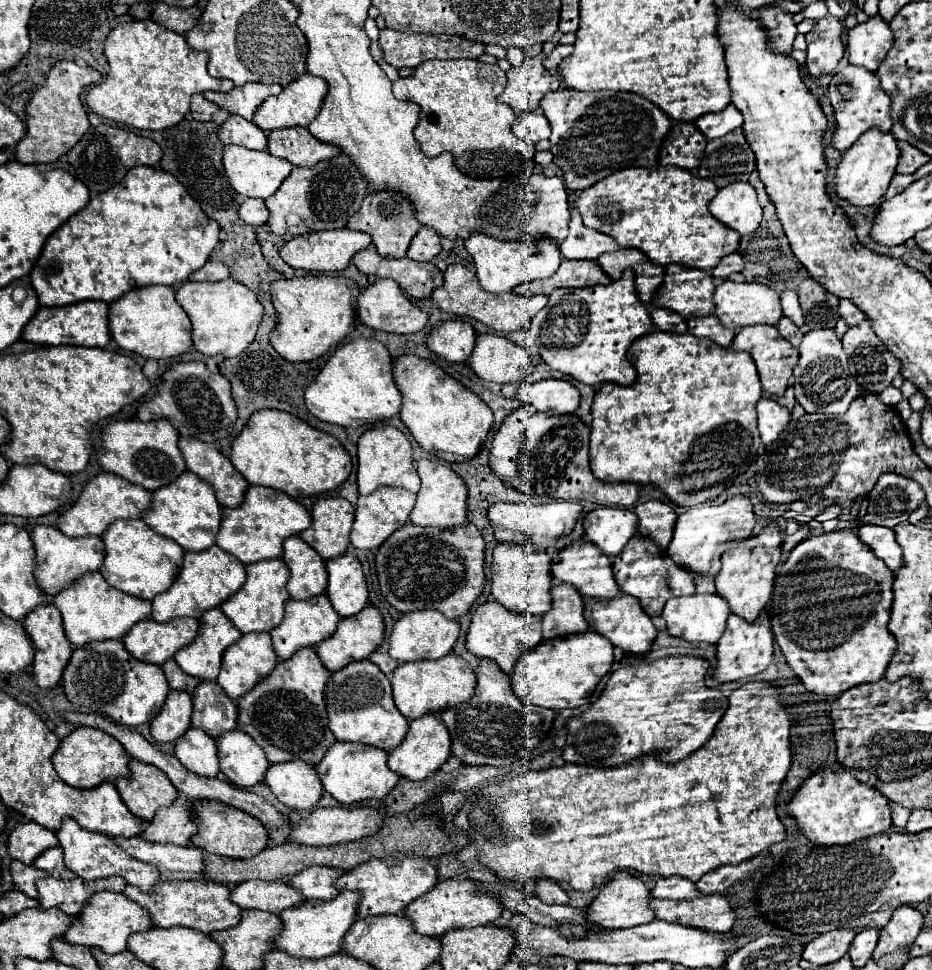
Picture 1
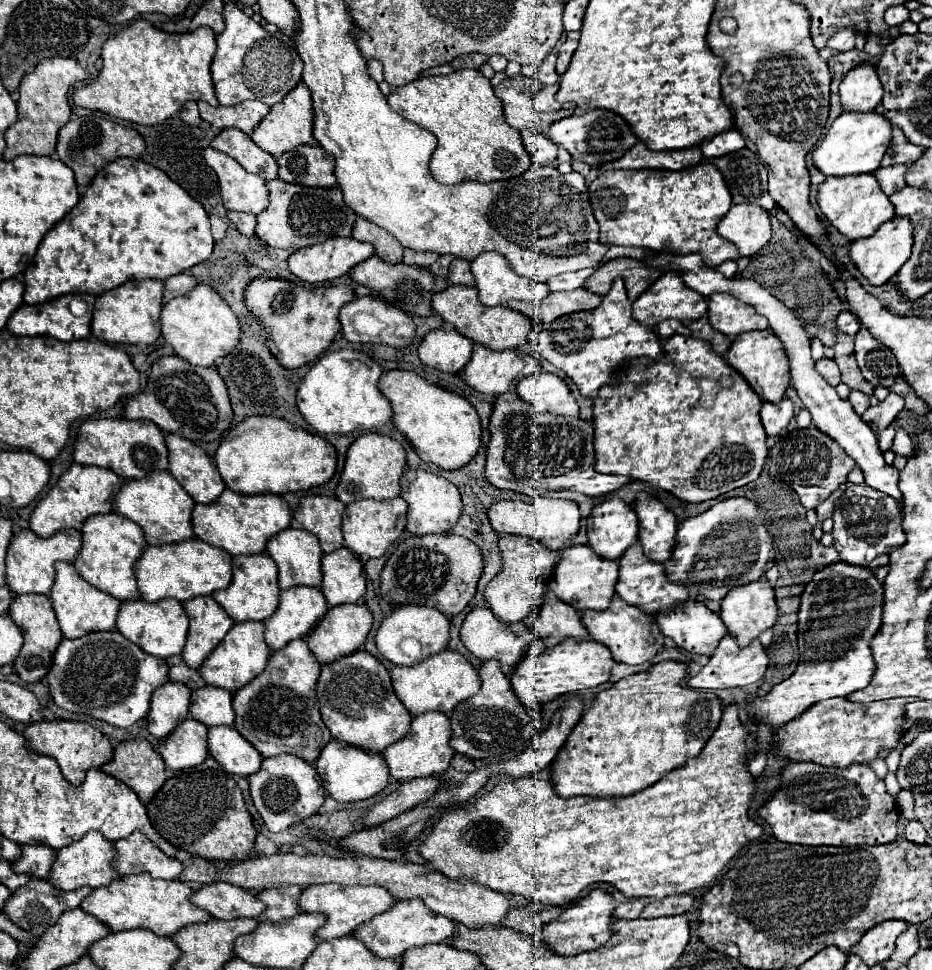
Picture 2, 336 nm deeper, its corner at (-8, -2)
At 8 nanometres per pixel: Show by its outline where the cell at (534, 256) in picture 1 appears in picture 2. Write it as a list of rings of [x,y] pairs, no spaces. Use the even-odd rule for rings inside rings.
[[[482,252],[474,258],[472,274],[484,306],[506,304],[508,300],[542,302],[550,294],[546,282],[534,282],[514,274],[506,258],[498,252]]]

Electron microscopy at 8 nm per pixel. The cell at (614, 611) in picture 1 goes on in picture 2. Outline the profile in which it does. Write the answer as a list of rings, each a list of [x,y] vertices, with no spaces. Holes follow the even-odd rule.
[[[614,598],[610,608],[606,608],[606,610],[584,612],[582,622],[596,642],[602,642],[610,648],[616,662],[642,664],[642,662],[652,660],[664,648],[664,636],[660,634],[656,618],[642,612],[640,608],[636,608],[632,604],[626,604],[622,598]]]

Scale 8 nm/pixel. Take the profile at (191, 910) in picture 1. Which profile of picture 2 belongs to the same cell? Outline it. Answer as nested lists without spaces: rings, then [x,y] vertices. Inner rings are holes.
[[[138,874],[138,876],[122,876],[122,880],[114,880],[110,886],[96,888],[90,894],[90,898],[80,906],[88,914],[96,916],[100,922],[108,924],[114,932],[146,928],[158,936],[172,936],[188,924],[212,920],[212,916],[206,910],[196,908],[190,902],[192,894],[194,890],[186,882],[156,880],[156,878],[150,878],[148,874]]]

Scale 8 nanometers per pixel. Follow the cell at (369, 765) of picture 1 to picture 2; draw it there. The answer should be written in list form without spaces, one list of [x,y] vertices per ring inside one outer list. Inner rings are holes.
[[[330,740],[322,748],[316,760],[316,770],[322,778],[324,788],[338,802],[356,802],[356,800],[366,800],[380,794],[388,786],[388,776],[390,776],[382,754],[366,752],[362,748],[348,746],[346,742],[340,742],[340,740]]]

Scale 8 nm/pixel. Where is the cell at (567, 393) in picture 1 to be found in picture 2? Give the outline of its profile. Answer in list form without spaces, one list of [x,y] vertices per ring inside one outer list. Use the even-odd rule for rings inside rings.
[[[540,372],[536,376],[526,376],[518,382],[516,392],[522,400],[532,404],[536,412],[550,412],[570,418],[580,416],[576,398],[572,396],[568,384],[556,374]]]

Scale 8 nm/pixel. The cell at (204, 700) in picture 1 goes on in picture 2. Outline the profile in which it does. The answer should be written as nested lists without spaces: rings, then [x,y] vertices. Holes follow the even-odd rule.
[[[204,686],[192,692],[190,714],[194,720],[212,726],[232,726],[234,724],[234,708],[232,694],[228,690],[216,686]]]

